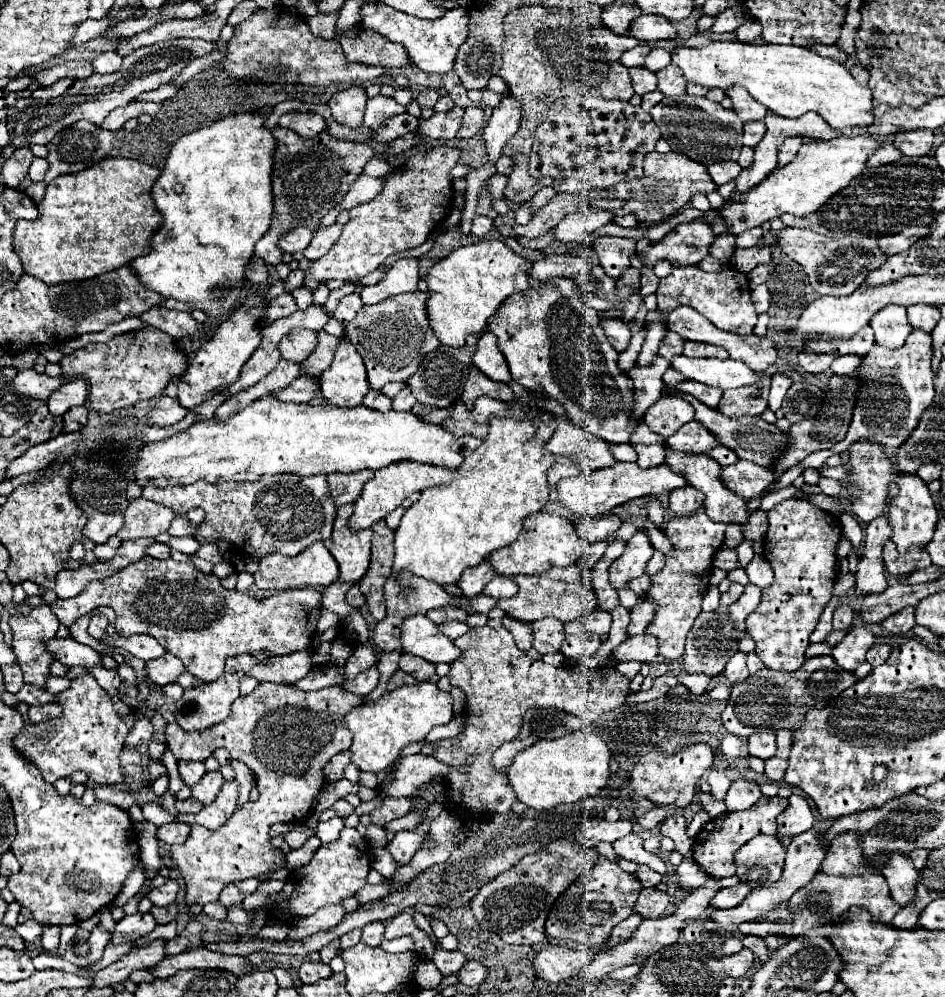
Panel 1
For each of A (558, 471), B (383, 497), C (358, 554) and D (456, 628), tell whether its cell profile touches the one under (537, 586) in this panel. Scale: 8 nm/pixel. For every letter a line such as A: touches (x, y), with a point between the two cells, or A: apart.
A: apart
B: apart
C: apart
D: apart

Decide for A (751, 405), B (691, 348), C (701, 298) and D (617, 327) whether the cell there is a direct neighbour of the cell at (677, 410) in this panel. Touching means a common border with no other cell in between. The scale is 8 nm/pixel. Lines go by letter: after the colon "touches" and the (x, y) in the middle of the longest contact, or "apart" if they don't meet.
A: apart
B: apart
C: apart
D: apart

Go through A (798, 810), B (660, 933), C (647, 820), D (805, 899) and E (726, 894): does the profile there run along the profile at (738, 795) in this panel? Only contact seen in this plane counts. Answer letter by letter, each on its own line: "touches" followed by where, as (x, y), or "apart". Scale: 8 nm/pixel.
A: apart
B: apart
C: apart
D: apart
E: apart

